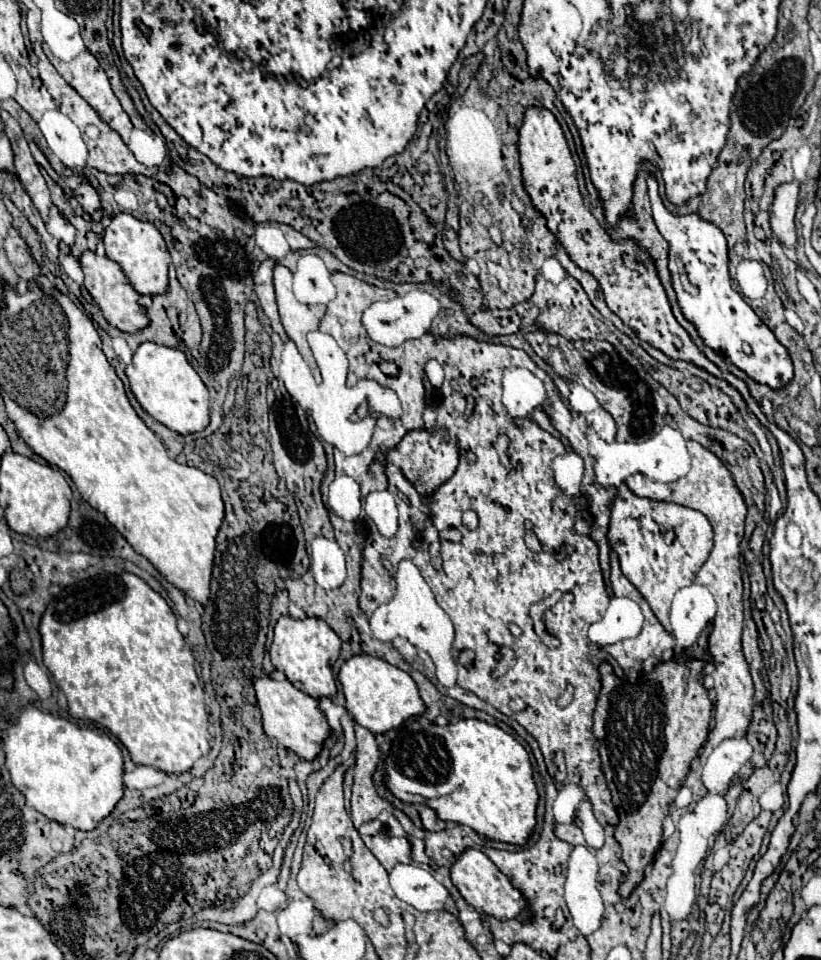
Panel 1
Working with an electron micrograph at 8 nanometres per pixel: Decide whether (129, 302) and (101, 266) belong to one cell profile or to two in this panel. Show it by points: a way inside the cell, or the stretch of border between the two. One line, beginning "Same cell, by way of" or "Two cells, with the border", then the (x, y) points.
Same cell, by way of (121, 304), (108, 281)

